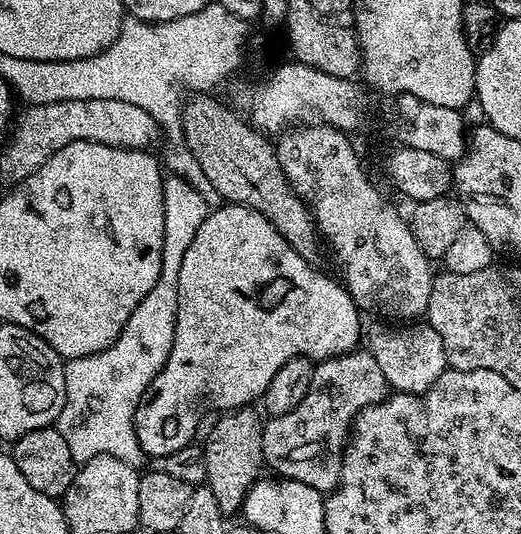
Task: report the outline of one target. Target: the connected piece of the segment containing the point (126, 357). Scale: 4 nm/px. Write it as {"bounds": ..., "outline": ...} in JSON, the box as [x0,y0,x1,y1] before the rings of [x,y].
{"bounds":[54,174,209,469],"outline":[[[171,174],[165,175],[162,270],[158,282],[154,282],[154,290],[138,302],[122,334],[118,334],[109,348],[65,363],[66,402],[54,427],[62,434],[77,465],[85,464],[98,454],[122,458],[122,462],[135,469],[141,467],[140,463],[145,463],[144,451],[136,437],[134,414],[144,391],[163,370],[170,354],[178,314],[178,270],[182,266],[182,258],[186,258],[186,250],[190,250],[190,242],[194,242],[194,234],[198,234],[198,226],[202,226],[209,211],[206,198],[202,198],[190,182],[182,182],[182,178]]]}

